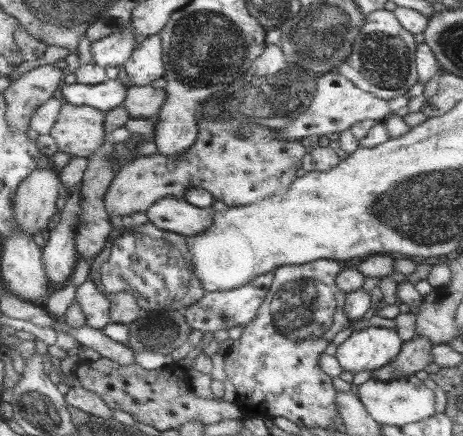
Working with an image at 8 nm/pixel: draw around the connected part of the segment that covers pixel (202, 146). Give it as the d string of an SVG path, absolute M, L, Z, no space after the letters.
M234 116L230 121L214 121L202 119L197 128L200 134L197 143L186 155L178 157L161 156L159 153L151 156L140 156L125 165L115 176L112 184L103 196L105 209L114 216L130 216L145 213L157 200L172 197L184 199L190 187L205 188L216 200L222 200L229 207L245 207L260 202L266 196L272 196L288 188L292 180L296 180L296 170L302 166L302 158L306 148L301 140L286 141L276 130L262 127L258 123Z

